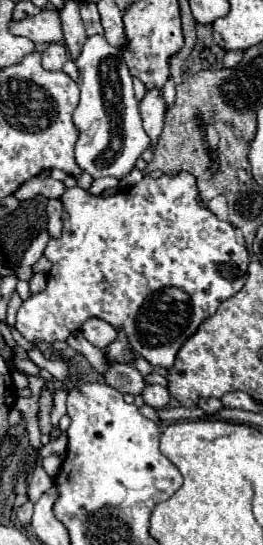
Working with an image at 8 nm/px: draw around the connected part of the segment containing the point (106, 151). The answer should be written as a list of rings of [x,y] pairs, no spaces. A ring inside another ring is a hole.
[[[92,35],[82,47],[76,67],[80,71],[76,81],[80,87],[80,103],[74,111],[74,123],[80,131],[76,141],[76,163],[94,179],[108,175],[122,179],[132,171],[140,153],[150,147],[122,51],[112,47],[102,35]]]

